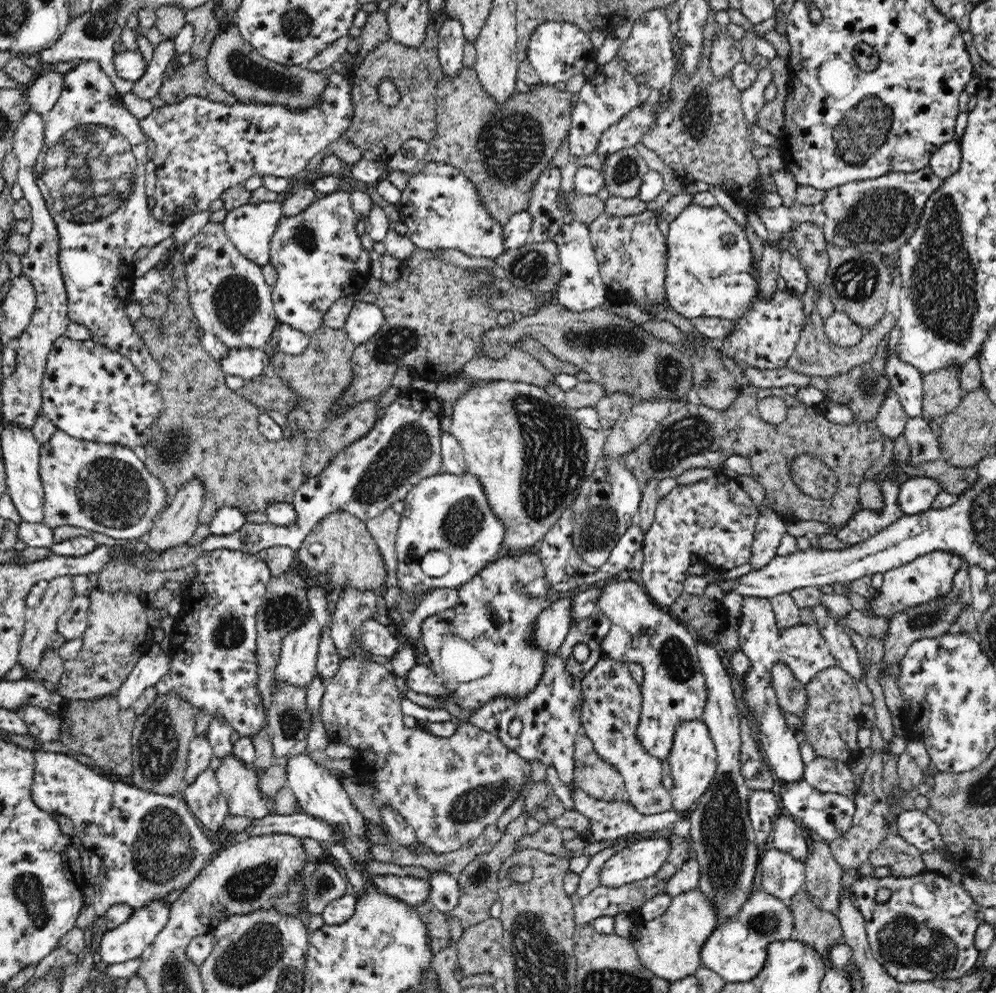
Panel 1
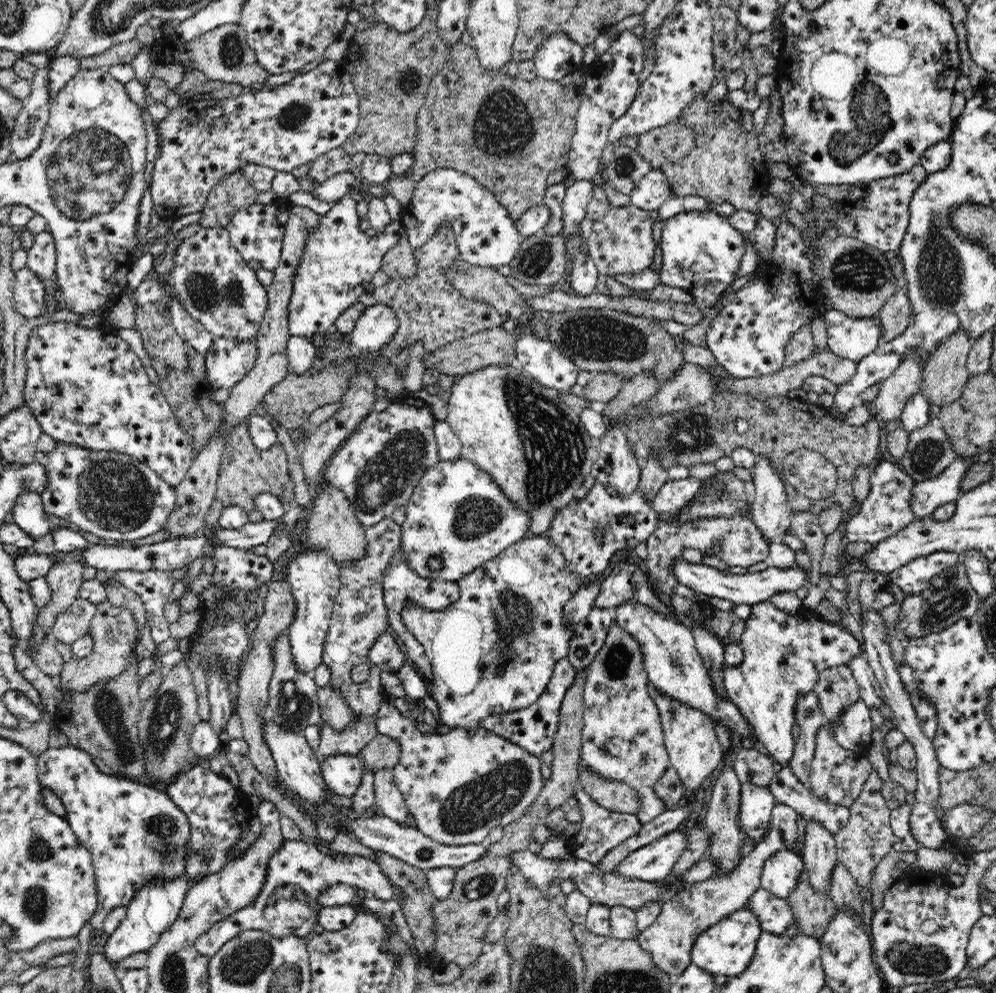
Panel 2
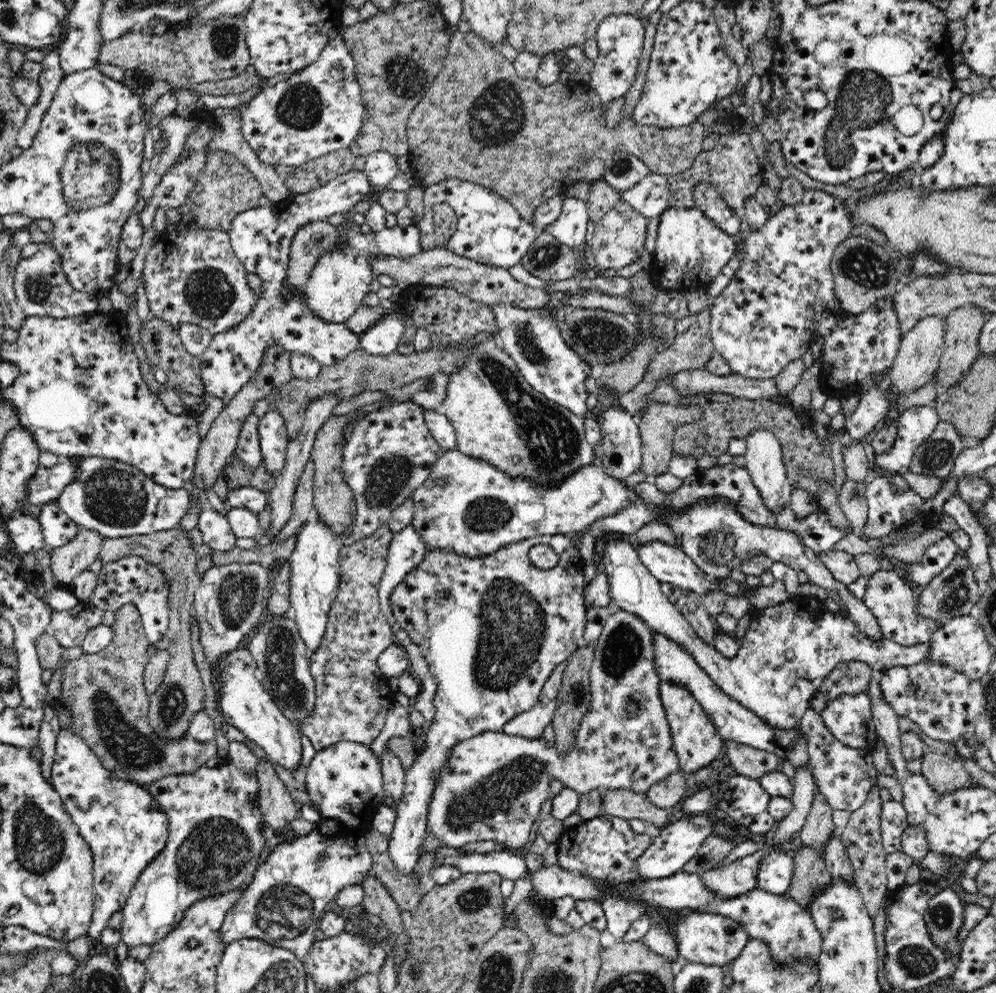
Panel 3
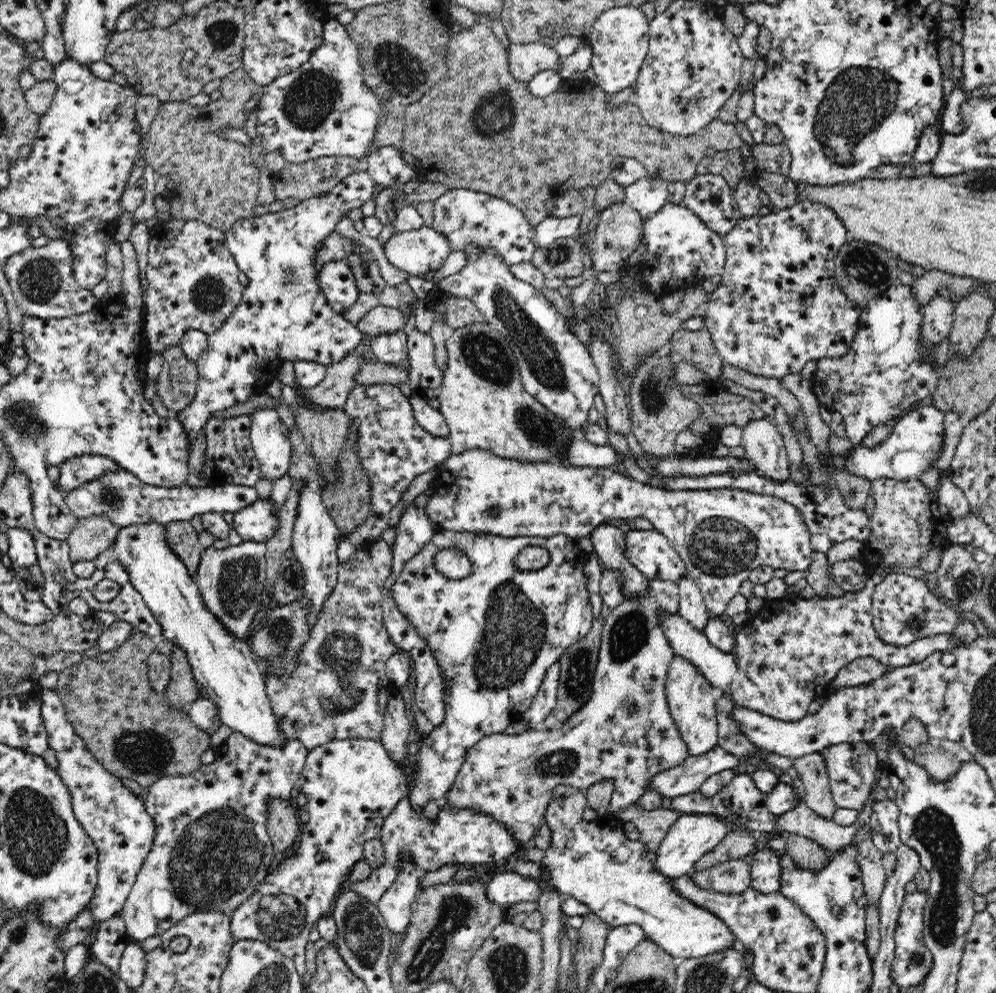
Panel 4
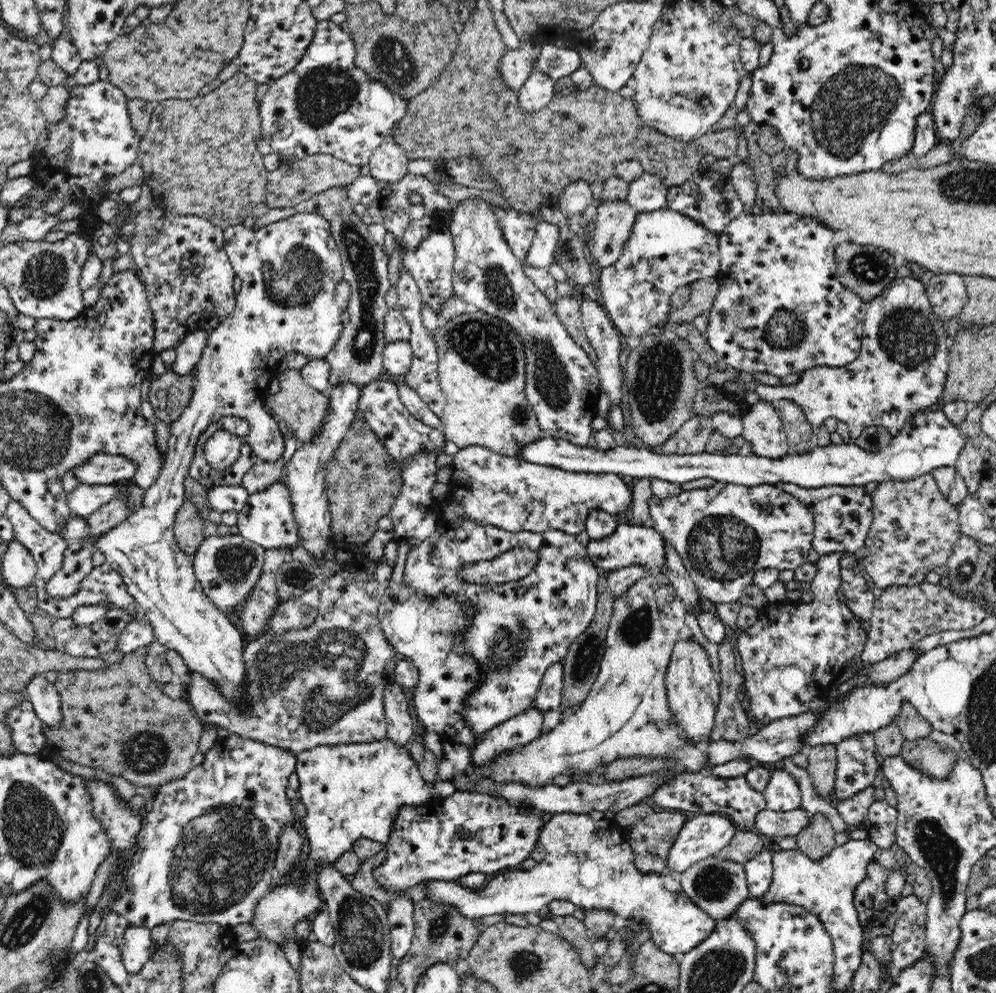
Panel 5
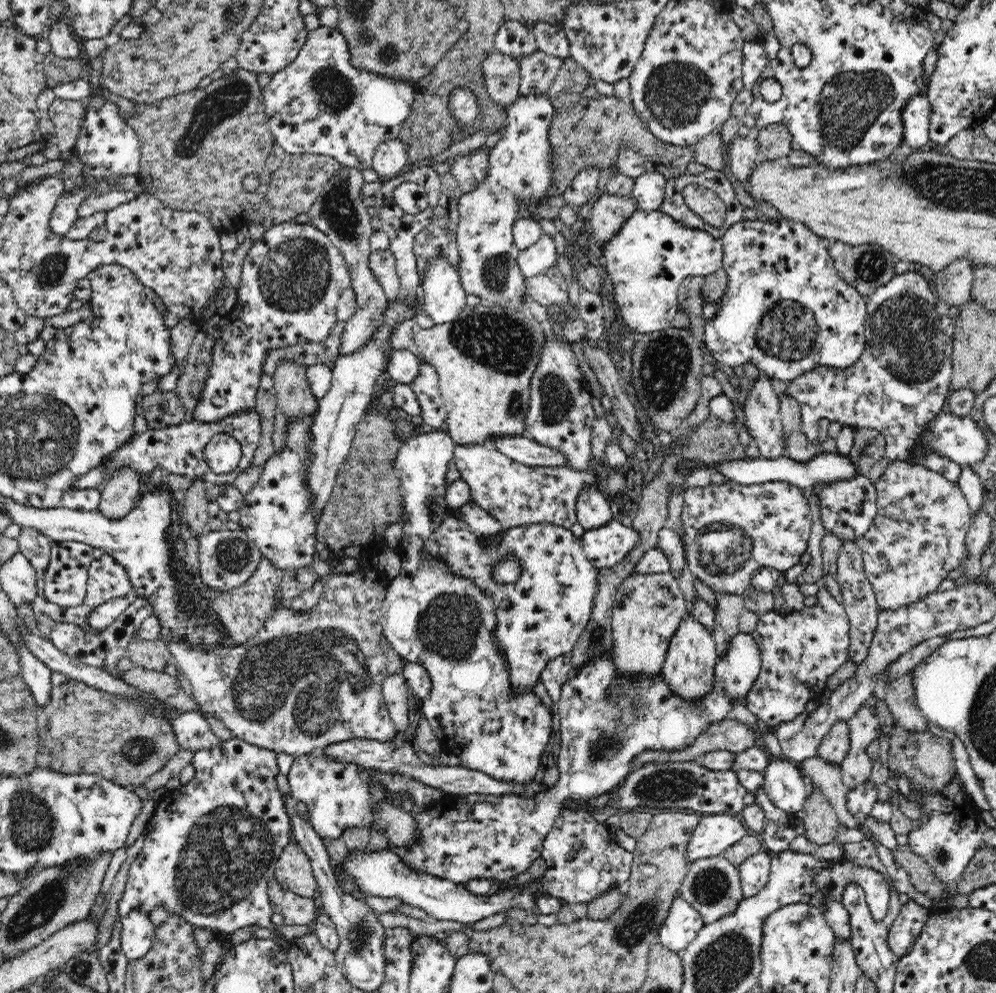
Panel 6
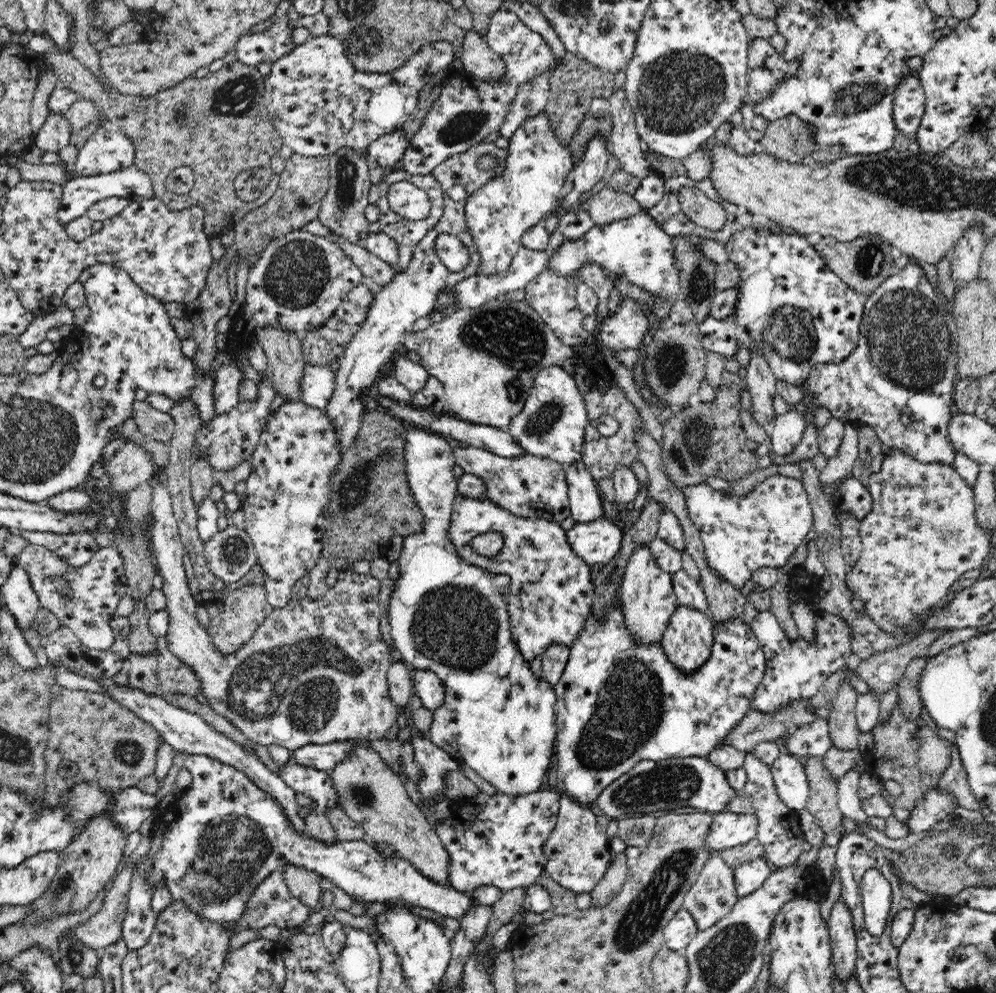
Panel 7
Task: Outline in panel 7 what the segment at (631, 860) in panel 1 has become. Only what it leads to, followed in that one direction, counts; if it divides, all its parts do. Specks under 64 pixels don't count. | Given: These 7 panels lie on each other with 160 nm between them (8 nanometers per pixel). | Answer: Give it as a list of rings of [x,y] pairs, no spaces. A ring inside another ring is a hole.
[[[724,810],[714,815],[707,836],[708,848],[714,850],[714,854],[756,839],[759,822],[754,813]]]

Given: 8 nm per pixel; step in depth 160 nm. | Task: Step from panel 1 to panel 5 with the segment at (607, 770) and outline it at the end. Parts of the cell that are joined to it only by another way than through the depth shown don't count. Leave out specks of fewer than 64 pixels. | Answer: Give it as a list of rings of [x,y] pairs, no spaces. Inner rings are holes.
[[[667,810],[652,813],[630,827],[628,841],[641,876],[668,874],[667,858],[670,849],[687,820],[688,817],[682,812]]]

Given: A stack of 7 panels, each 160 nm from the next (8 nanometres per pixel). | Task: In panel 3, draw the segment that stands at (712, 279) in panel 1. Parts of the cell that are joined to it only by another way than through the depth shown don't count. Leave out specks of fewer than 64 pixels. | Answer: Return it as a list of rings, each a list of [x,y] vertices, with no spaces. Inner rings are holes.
[[[669,207],[659,216],[654,258],[649,266],[650,278],[656,291],[675,289],[685,293],[702,289],[720,274],[735,253],[734,236],[718,228],[702,211],[691,207]]]

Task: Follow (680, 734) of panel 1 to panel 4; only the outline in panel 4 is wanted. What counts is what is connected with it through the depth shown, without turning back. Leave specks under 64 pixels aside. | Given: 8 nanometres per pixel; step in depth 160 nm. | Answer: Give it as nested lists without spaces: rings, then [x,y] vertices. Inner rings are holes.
[[[675,654],[667,674],[665,690],[671,715],[688,746],[688,752],[692,756],[698,756],[712,750],[718,738],[717,714],[716,703],[712,696],[713,687],[708,683],[708,678],[704,678],[700,670],[687,658]]]

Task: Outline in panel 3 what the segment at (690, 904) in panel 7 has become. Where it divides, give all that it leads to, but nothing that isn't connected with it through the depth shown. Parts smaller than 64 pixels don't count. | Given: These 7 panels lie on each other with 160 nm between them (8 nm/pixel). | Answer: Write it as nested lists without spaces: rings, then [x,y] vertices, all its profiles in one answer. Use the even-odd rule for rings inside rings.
[[[764,850],[730,864],[718,866],[700,874],[702,883],[712,893],[726,898],[740,897],[757,887],[757,873]]]

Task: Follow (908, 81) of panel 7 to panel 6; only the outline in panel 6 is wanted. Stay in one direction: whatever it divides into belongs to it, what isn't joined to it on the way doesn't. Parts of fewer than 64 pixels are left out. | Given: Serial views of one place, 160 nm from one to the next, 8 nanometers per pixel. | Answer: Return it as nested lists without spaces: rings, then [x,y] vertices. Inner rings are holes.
[[[924,92],[908,98],[902,110],[903,141],[914,150],[928,149],[928,126],[930,124],[931,104]]]

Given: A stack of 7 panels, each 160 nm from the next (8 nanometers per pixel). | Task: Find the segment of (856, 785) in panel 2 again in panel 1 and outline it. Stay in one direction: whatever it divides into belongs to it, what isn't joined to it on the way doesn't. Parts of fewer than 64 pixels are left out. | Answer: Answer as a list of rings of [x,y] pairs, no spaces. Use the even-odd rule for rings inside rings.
[[[817,756],[805,766],[803,779],[823,793],[850,797],[856,792],[851,761],[842,762],[827,756]]]

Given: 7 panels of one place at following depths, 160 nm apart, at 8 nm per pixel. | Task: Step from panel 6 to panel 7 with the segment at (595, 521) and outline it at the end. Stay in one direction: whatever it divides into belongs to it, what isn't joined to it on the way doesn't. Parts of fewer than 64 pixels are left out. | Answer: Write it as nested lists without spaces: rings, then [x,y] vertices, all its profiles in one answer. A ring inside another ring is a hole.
[[[582,462],[563,466],[568,487],[571,516],[578,522],[592,522],[602,517],[602,500],[597,482]]]

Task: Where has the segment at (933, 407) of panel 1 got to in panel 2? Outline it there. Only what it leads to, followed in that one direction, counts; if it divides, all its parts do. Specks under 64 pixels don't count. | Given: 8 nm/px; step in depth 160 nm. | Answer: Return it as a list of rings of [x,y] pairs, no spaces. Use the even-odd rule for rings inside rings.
[[[961,328],[954,330],[952,334],[948,334],[942,342],[938,342],[937,348],[926,360],[923,372],[924,396],[930,404],[949,406],[954,405],[954,402],[960,399],[968,378],[971,375],[967,367],[967,358],[973,342],[974,338],[971,337],[971,334],[968,334]]]

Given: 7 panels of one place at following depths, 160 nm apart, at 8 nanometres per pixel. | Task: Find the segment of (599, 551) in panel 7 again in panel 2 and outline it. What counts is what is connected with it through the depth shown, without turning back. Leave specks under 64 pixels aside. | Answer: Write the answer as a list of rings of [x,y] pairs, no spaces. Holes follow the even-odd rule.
[[[684,557],[674,558],[670,564],[670,573],[676,577],[676,582],[688,587],[698,596],[706,595],[707,597],[722,598],[730,600],[735,605],[749,604],[750,606],[759,602],[768,601],[772,594],[808,586],[808,576],[798,566],[789,569],[780,569],[768,567],[766,570],[757,573],[734,574],[726,571],[720,571],[705,563],[694,564],[688,562]]]

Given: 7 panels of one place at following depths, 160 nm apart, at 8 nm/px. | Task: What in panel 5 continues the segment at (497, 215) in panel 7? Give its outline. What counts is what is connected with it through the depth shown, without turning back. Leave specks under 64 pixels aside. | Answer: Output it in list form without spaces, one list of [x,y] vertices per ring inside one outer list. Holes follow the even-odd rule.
[[[538,71],[532,72],[518,92],[520,111],[531,115],[546,108],[555,95],[554,84],[548,75]],[[466,199],[455,204],[450,212],[451,224],[448,226],[453,238],[455,261],[453,264],[453,289],[455,296],[466,301],[471,309],[487,312],[505,320],[520,336],[526,355],[525,392],[528,403],[536,414],[539,428],[546,437],[560,438],[575,446],[592,446],[592,422],[597,414],[597,402],[601,393],[601,381],[596,366],[584,349],[572,340],[564,325],[557,317],[553,305],[546,295],[525,275],[524,260],[518,258],[504,240],[497,219],[498,208],[484,199]]]

